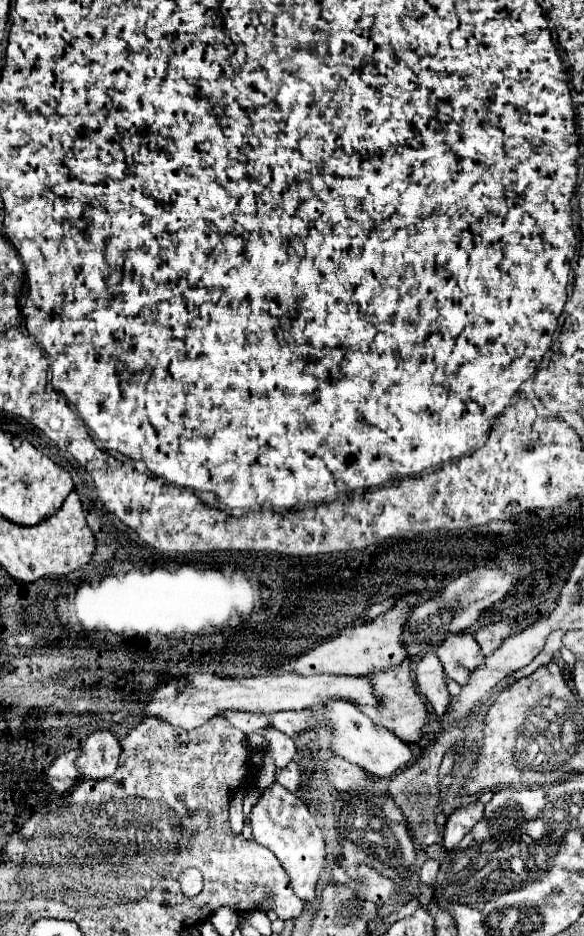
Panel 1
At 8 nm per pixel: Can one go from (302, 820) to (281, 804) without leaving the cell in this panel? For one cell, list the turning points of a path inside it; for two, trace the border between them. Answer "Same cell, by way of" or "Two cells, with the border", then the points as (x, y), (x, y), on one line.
Same cell, by way of (291, 810)

